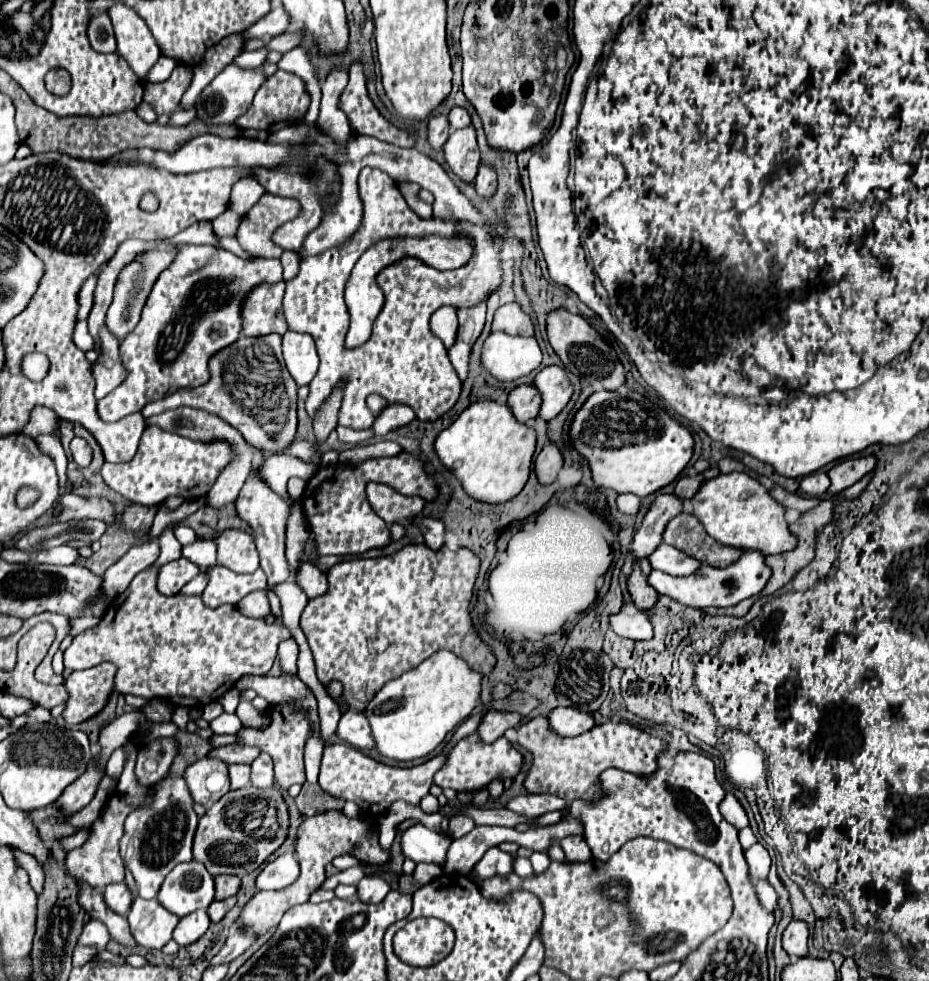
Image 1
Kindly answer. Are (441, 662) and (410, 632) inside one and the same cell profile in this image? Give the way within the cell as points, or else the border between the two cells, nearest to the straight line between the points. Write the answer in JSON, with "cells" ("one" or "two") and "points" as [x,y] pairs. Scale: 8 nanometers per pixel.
{"cells":"two","points":[[400,678],[409,670],[414,670],[419,664],[427,661],[439,650],[450,650],[459,658],[465,660],[472,671],[480,673]]}

